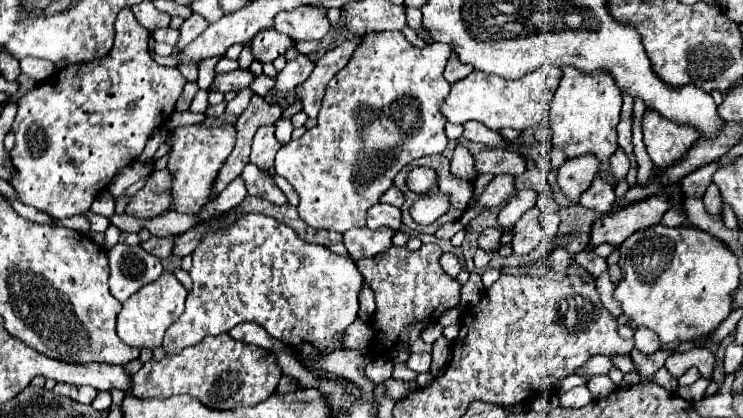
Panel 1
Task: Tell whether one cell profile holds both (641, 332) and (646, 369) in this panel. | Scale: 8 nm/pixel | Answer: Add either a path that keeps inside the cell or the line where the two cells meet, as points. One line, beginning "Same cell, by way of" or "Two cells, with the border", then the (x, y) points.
Two cells, with the border (635, 348), (638, 349), (638, 351), (644, 353), (645, 355), (652, 355), (653, 353), (660, 351), (661, 349)

